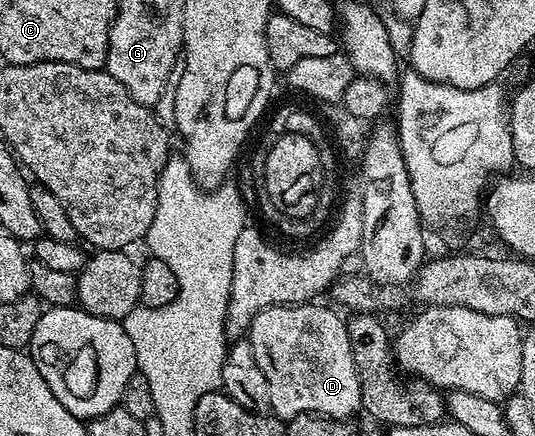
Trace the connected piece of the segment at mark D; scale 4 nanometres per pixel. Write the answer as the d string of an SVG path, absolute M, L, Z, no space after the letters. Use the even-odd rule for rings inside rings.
M311 302L297 306L266 308L252 320L246 340L250 343L254 360L268 382L269 409L281 420L289 420L302 413L326 416L335 420L348 420L361 409L362 388L358 368L352 358L346 320L338 317L333 307L321 308L321 303Z

